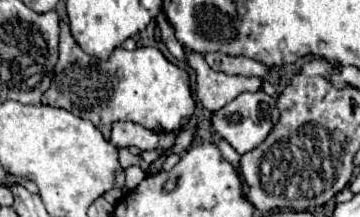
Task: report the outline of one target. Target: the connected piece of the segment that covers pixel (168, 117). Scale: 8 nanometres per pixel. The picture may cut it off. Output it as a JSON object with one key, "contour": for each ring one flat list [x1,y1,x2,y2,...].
{"contour":[[60,21,60,61,52,85,42,95,44,105,62,107,80,119,100,125,102,135,110,141,110,131,116,121,132,121,156,133,180,131,188,125,194,113,188,73,170,63,156,47,126,51,114,49,108,61,86,55,74,41,66,21]]}

